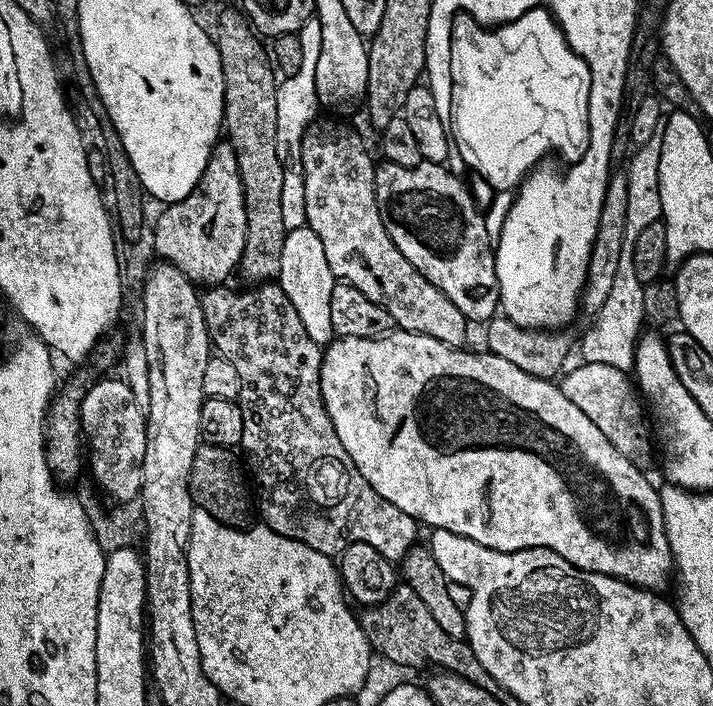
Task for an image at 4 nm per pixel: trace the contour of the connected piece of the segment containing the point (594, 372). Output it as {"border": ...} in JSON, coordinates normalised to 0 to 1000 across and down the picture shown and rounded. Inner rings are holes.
{"border":[[[809,514],[809,521],[798,520],[784,540],[788,558],[856,620],[856,626],[870,639],[891,663],[909,666],[914,657],[914,629],[917,635],[917,612],[909,608],[910,591],[906,588],[900,562],[882,528],[849,516]]]}

